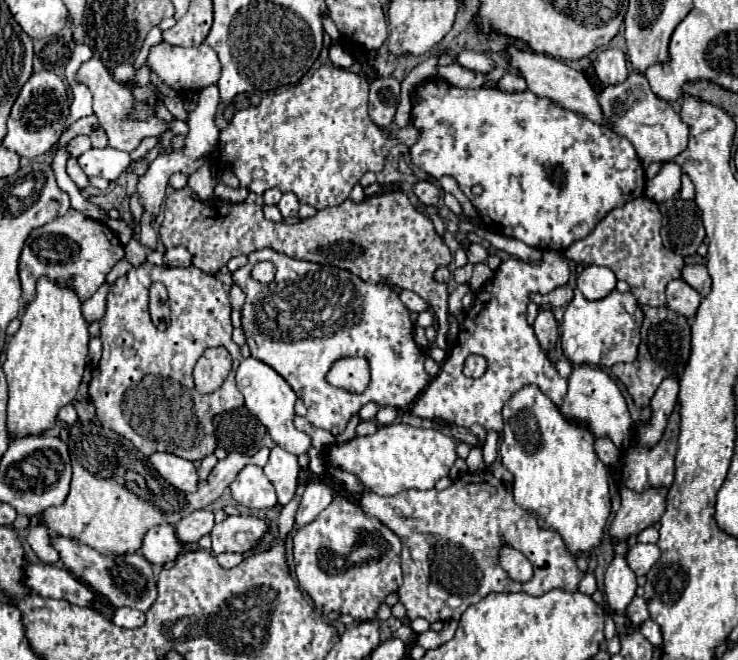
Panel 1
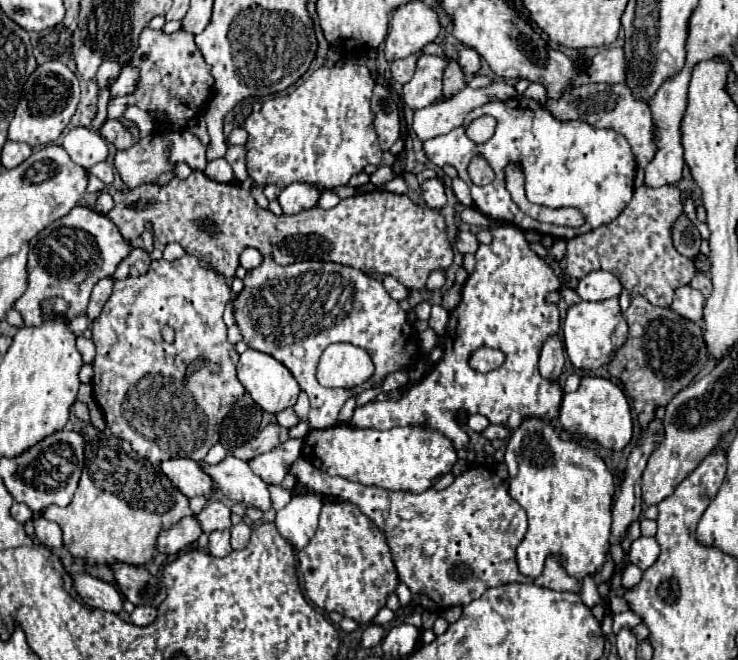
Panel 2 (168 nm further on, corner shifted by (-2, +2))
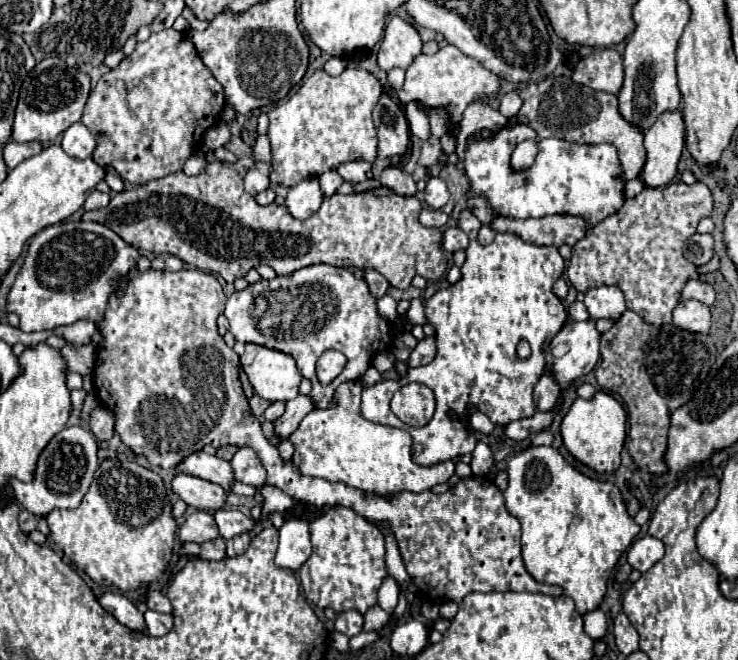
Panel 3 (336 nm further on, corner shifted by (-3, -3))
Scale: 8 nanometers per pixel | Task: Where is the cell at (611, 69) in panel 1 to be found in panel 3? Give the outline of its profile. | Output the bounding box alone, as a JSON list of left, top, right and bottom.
[573,49,623,95]

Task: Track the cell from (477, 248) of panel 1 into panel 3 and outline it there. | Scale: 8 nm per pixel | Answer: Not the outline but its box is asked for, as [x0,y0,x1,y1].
[443,227,469,253]

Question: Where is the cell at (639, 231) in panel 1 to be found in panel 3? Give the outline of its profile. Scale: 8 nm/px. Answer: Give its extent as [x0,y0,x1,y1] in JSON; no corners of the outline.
[567,181,713,325]

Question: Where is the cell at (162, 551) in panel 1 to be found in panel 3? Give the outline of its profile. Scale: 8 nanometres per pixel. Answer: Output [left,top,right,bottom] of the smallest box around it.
[179,511,219,543]

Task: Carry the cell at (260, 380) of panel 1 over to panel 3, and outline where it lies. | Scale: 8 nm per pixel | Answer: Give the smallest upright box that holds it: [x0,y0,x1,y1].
[241,343,301,403]

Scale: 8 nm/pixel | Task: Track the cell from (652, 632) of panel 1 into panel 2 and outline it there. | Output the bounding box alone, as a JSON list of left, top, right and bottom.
[612,610,642,634]

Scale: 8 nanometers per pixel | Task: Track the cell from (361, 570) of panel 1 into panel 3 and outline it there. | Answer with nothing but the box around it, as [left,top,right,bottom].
[299,505,387,613]

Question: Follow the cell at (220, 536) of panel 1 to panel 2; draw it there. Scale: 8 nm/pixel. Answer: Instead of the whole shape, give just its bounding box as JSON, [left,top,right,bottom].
[208,530,232,556]

